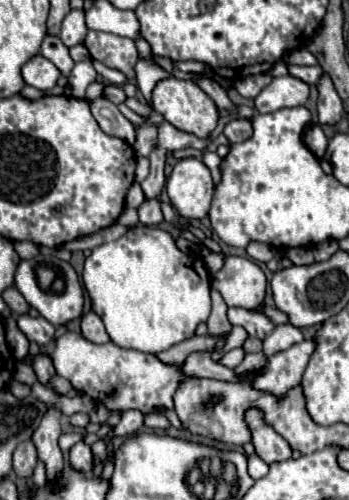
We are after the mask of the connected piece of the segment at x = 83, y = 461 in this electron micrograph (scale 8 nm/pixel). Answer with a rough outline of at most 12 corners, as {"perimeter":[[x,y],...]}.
{"perimeter":[[85,442],[71,448],[69,462],[75,470],[93,472],[93,452]]}

